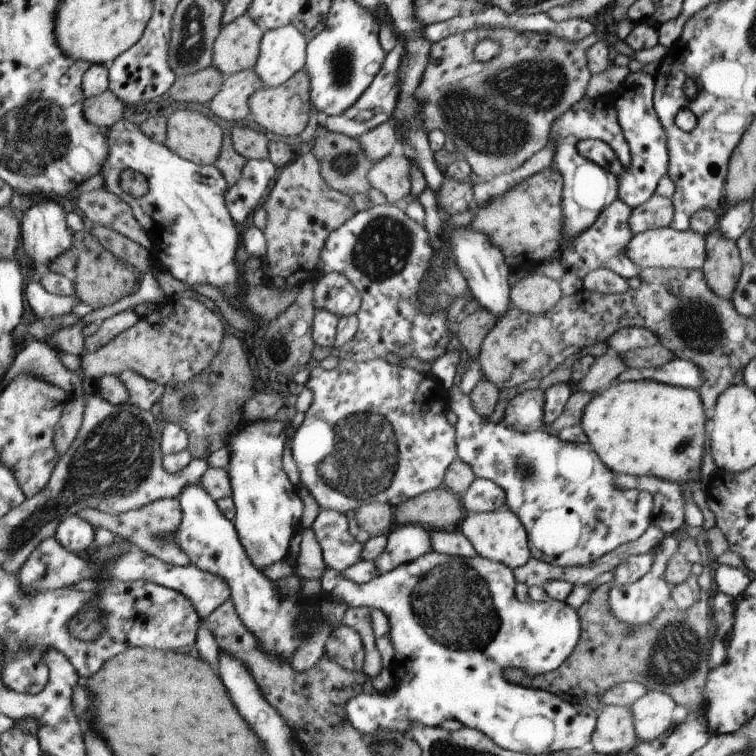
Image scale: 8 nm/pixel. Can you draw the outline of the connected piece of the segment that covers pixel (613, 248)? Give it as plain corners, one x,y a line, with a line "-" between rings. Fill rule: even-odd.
615,199
597,216
587,230
581,232
577,238
568,240
565,246
558,247
557,255
561,260
561,268
580,279
598,268
608,268
624,279
637,277
639,268
626,255
626,247
634,235
628,227
631,211
632,209
621,200

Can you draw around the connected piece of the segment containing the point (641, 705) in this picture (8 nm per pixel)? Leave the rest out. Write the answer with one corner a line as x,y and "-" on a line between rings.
649,690
631,704
637,741
653,740
671,730
671,712
675,705
667,693

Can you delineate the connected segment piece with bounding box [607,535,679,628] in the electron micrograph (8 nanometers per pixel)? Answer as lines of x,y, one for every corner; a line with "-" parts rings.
665,536
659,544
654,548
652,553
652,563
650,569
635,582
628,585
617,585
608,593
608,607
614,614
614,617
625,624
635,625
634,627
642,627
645,623
649,623
651,618
663,608
661,602
669,600
669,583
665,579
666,564
673,553
678,550
679,537

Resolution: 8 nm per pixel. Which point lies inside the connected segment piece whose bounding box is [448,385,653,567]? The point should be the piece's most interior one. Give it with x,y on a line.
561,491

